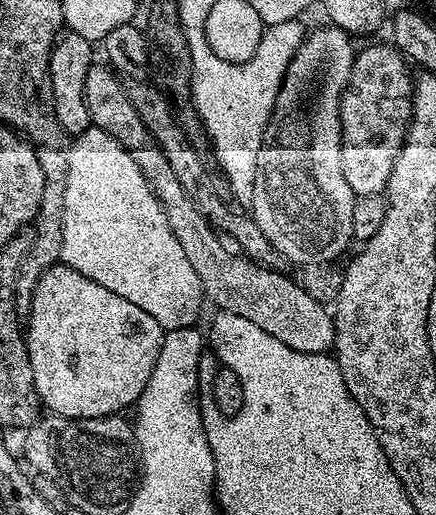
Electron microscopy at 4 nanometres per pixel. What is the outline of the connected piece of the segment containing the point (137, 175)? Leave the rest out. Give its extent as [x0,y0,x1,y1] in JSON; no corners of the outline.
[61,128,205,331]

